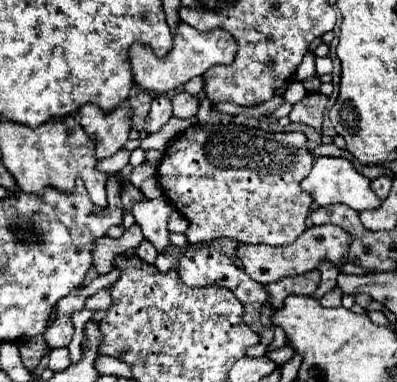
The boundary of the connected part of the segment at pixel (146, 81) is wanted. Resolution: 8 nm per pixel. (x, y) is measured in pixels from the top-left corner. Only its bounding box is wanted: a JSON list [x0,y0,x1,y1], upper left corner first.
[129,23,237,95]

